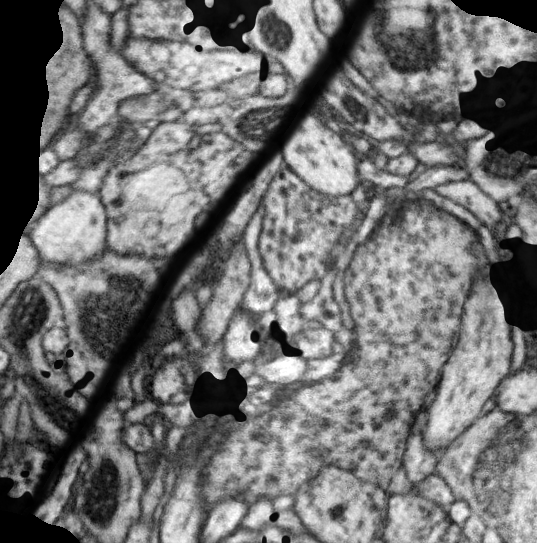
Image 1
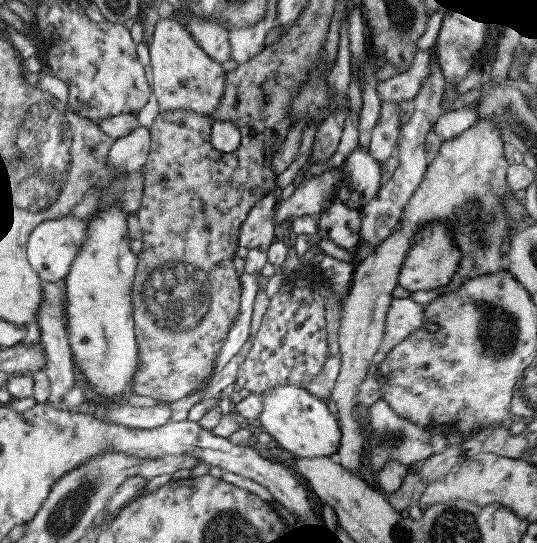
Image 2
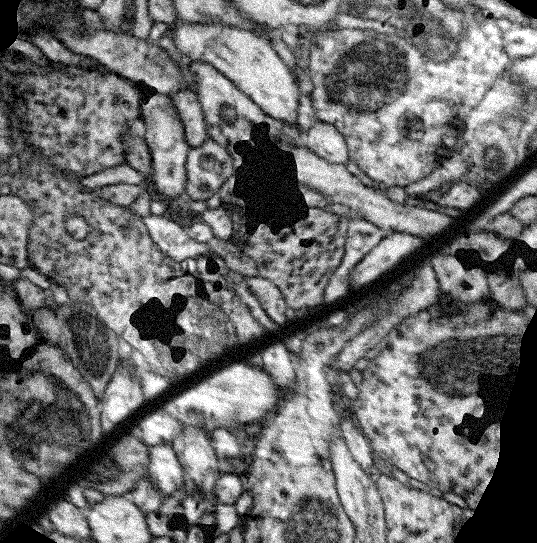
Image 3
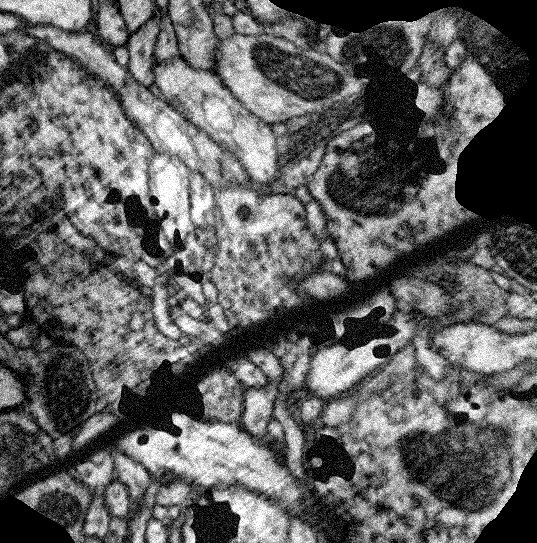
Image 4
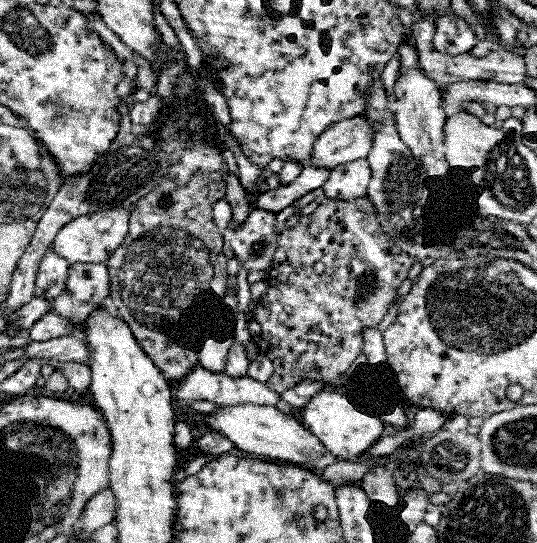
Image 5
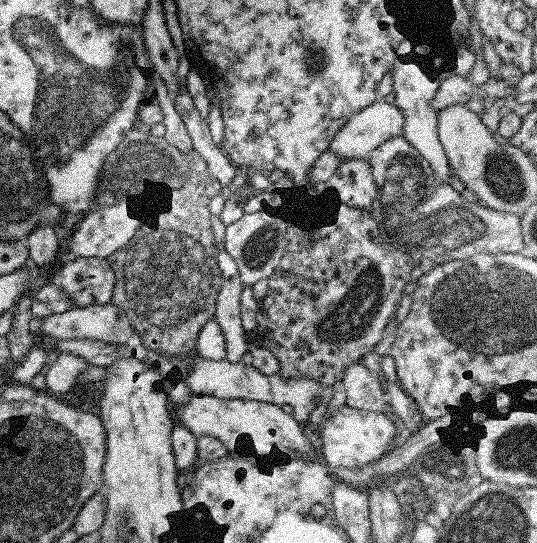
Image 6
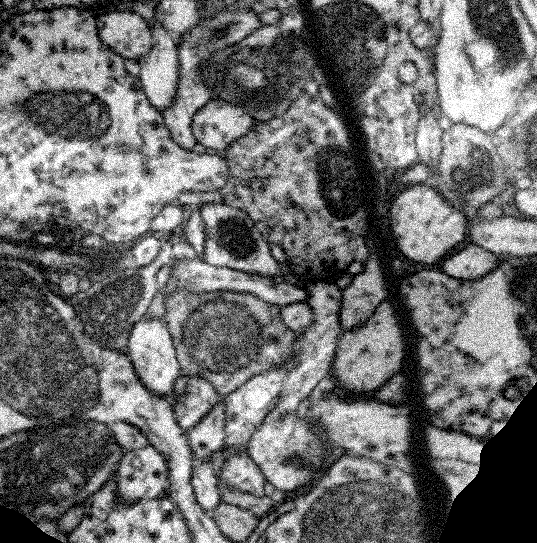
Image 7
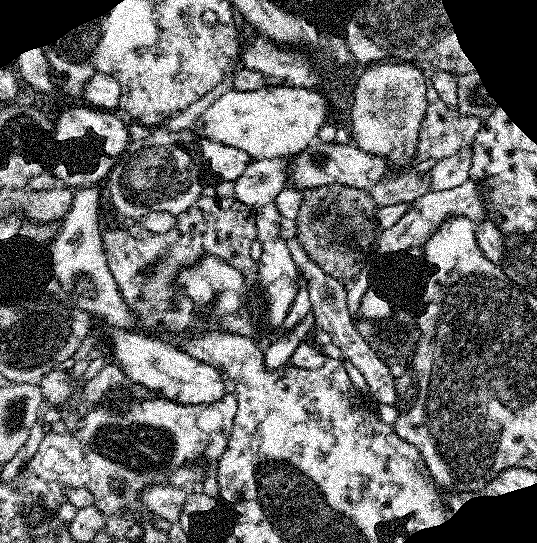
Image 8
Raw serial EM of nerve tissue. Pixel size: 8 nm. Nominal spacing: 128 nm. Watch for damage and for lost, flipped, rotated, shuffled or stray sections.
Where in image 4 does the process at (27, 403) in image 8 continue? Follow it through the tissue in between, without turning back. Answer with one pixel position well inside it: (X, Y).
(385, 46)

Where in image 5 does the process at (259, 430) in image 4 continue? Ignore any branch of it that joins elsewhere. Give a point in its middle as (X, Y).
(220, 389)

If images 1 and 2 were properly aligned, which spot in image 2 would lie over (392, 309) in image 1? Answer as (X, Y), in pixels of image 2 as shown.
(203, 301)

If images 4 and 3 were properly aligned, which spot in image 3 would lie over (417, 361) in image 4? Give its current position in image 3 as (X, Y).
(441, 267)

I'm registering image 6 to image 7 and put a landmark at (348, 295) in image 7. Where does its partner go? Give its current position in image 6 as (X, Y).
(246, 369)

